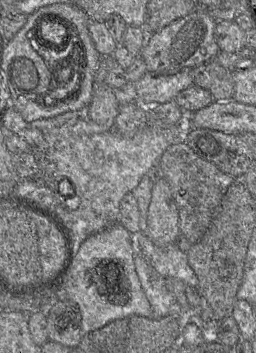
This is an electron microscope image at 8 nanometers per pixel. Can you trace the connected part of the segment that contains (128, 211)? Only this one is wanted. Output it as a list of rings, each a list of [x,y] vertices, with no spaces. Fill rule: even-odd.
[[[131,193],[120,202],[119,223],[79,241],[77,251],[60,290],[60,296],[76,304],[81,314],[82,337],[115,320],[137,315],[152,318],[151,306],[134,266],[132,234],[139,229],[138,203]]]

